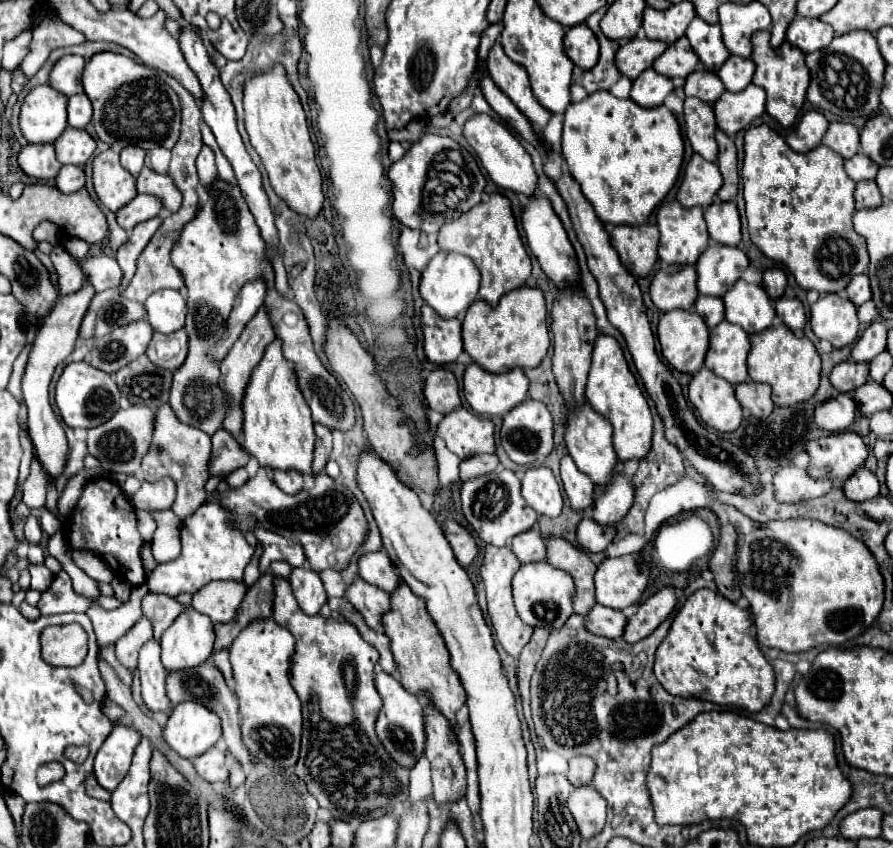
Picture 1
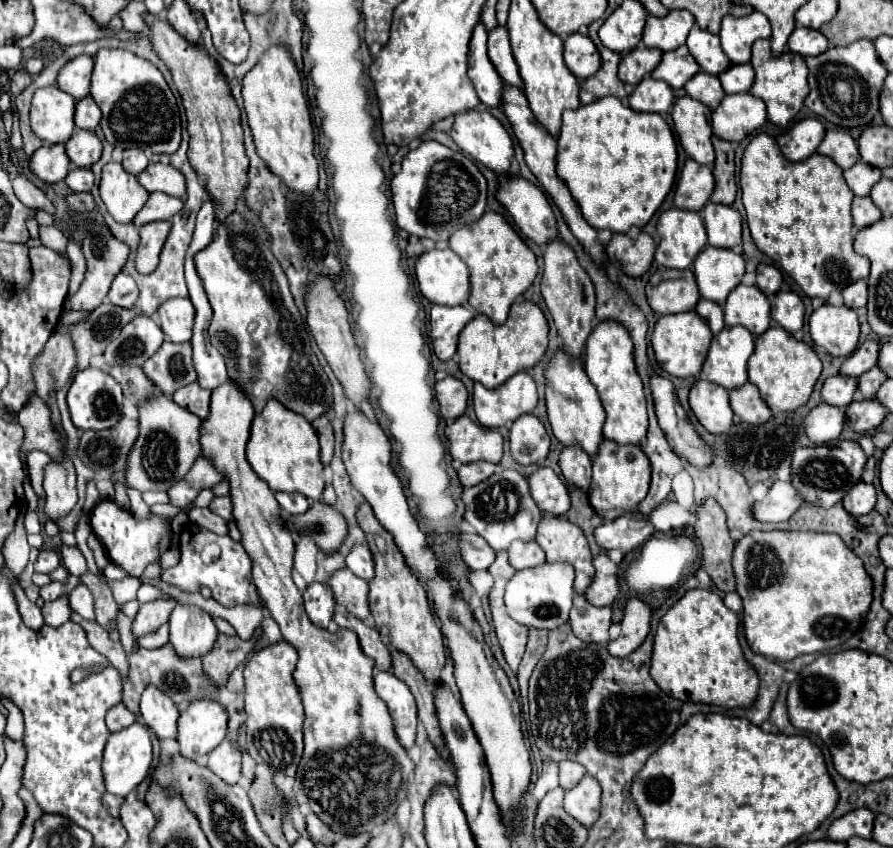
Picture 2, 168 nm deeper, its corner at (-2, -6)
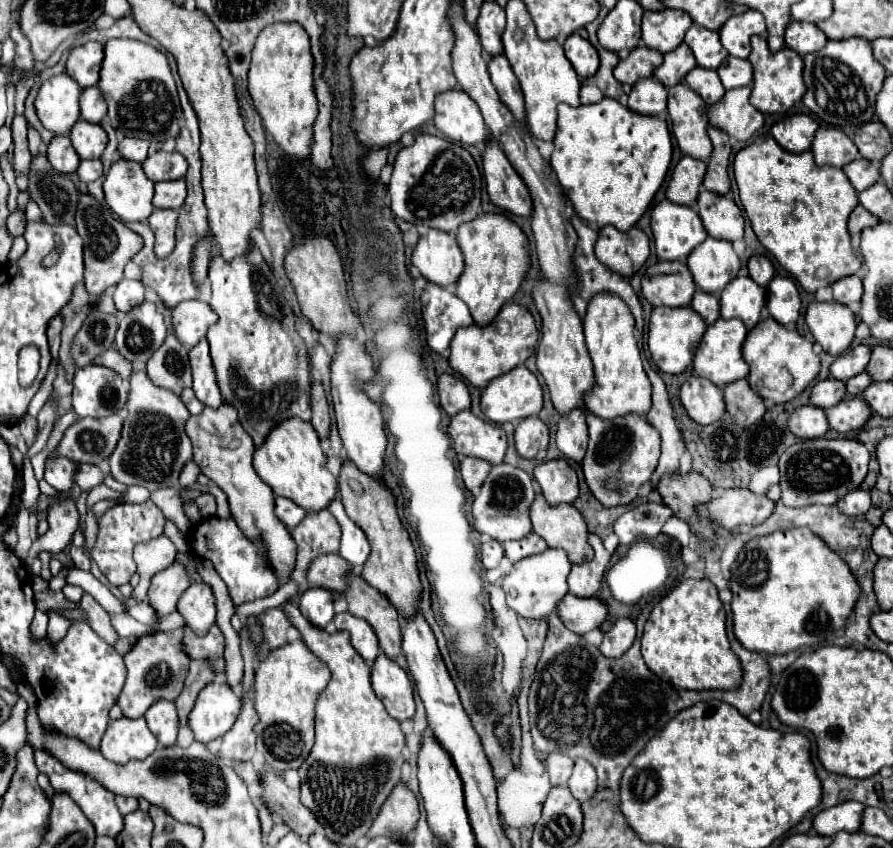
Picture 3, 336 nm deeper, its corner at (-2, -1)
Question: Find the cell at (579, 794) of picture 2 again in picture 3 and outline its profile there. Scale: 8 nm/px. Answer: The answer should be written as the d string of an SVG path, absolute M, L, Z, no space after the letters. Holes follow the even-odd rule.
M578 758L574 762L574 772L568 786L578 802L586 802L588 798L592 798L592 794L596 794L596 770L592 768L592 764Z

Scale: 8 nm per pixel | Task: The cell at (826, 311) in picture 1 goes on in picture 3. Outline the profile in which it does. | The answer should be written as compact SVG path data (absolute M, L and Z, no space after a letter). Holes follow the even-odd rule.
M810 302L806 310L806 324L824 352L832 356L844 354L854 342L856 316L838 302Z

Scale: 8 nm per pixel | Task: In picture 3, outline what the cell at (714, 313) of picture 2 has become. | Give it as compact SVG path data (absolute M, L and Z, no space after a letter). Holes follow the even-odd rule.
M696 290L692 308L706 320L706 324L712 324L716 318L720 318L720 300L716 294L704 294L702 290Z

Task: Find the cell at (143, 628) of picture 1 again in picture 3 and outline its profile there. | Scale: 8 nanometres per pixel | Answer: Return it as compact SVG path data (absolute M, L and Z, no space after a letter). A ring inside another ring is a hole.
M174 562L170 568L162 570L152 578L150 590L148 590L148 602L152 602L156 614L168 616L176 610L176 602L180 594L190 586L190 580L184 572L184 566Z

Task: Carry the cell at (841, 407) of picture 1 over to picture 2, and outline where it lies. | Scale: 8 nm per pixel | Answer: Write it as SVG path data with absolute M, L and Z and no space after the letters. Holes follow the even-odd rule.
M820 403L804 417L804 429L812 443L834 443L844 427L844 409Z

